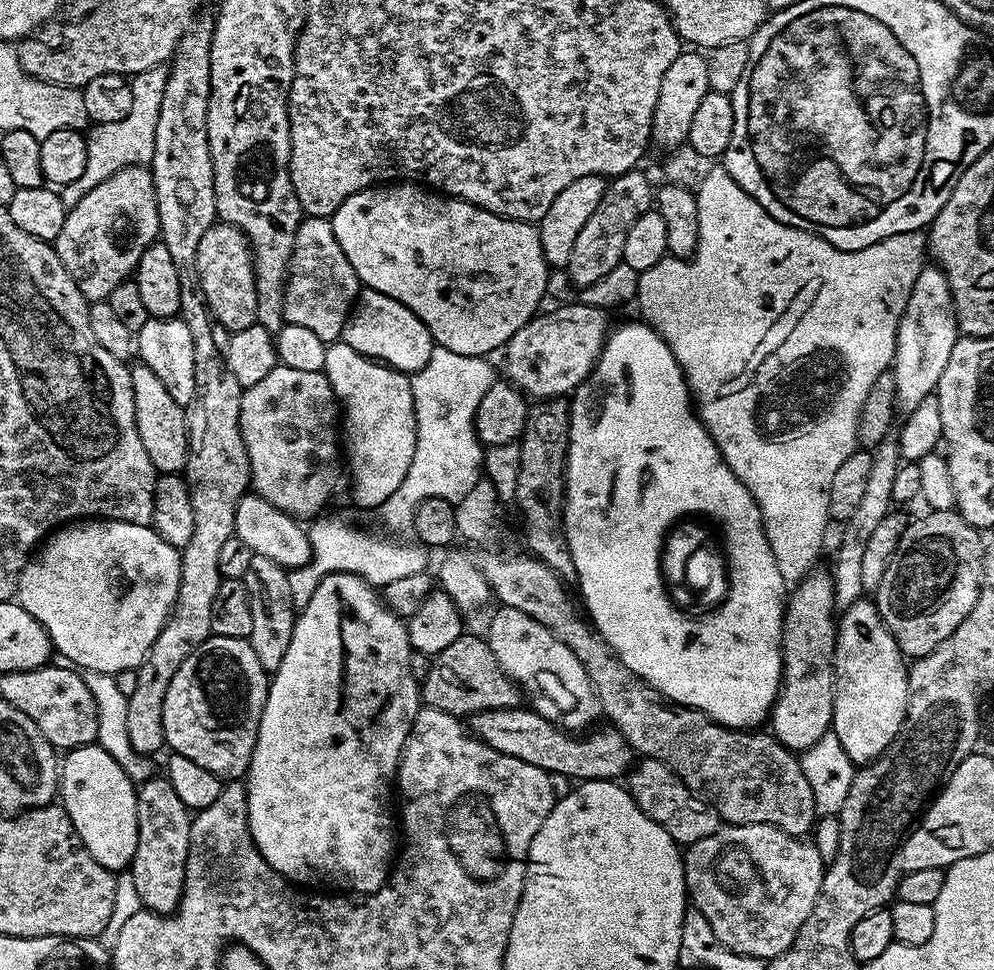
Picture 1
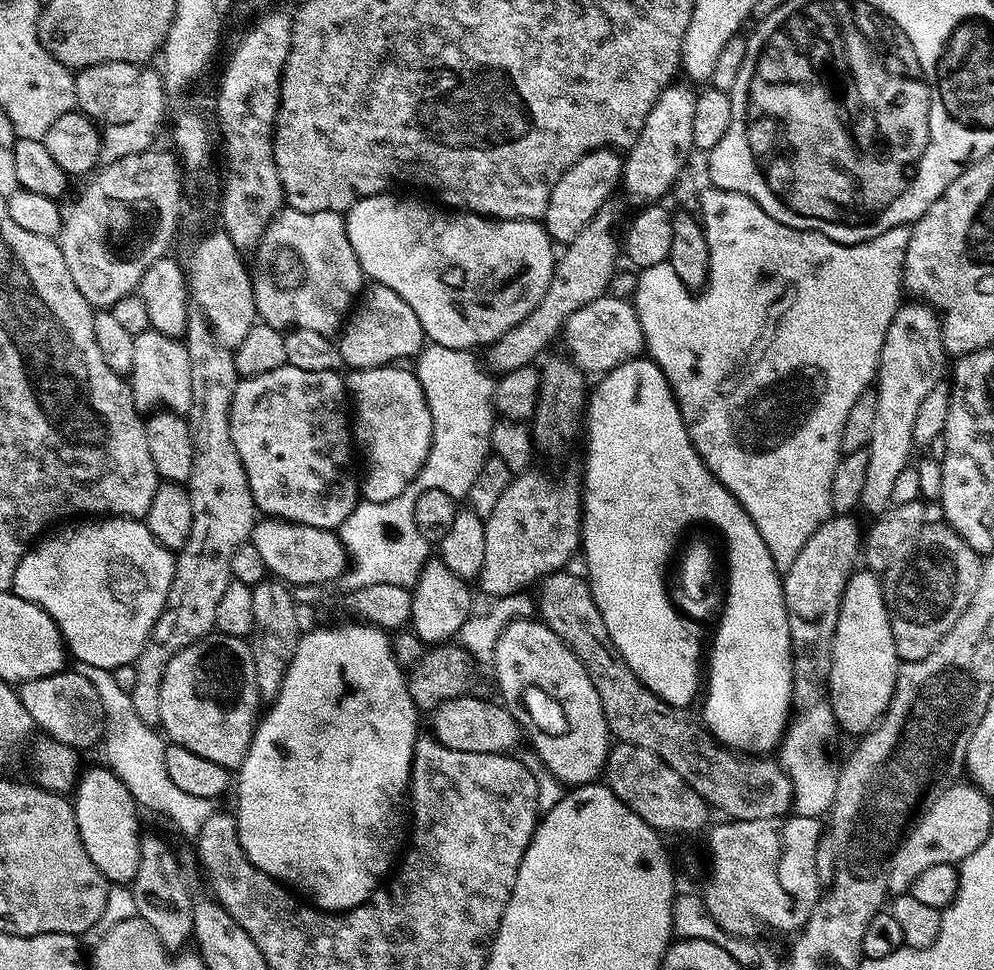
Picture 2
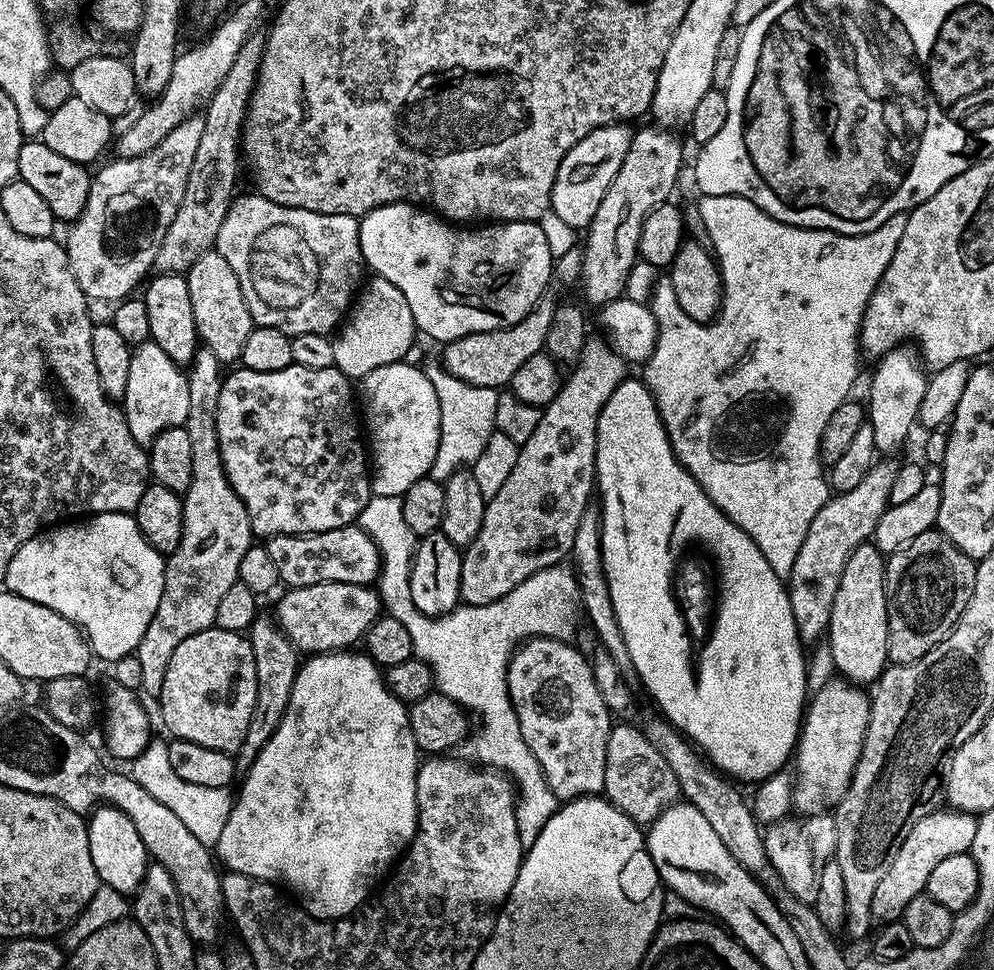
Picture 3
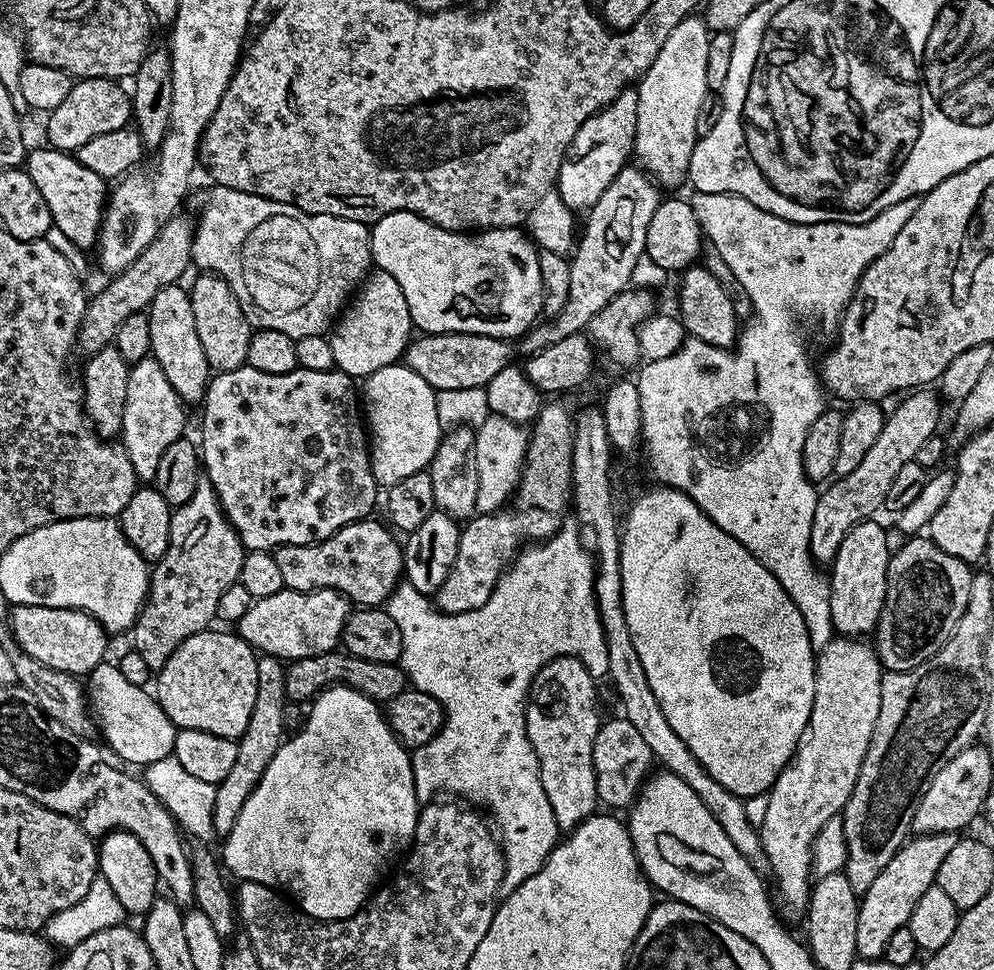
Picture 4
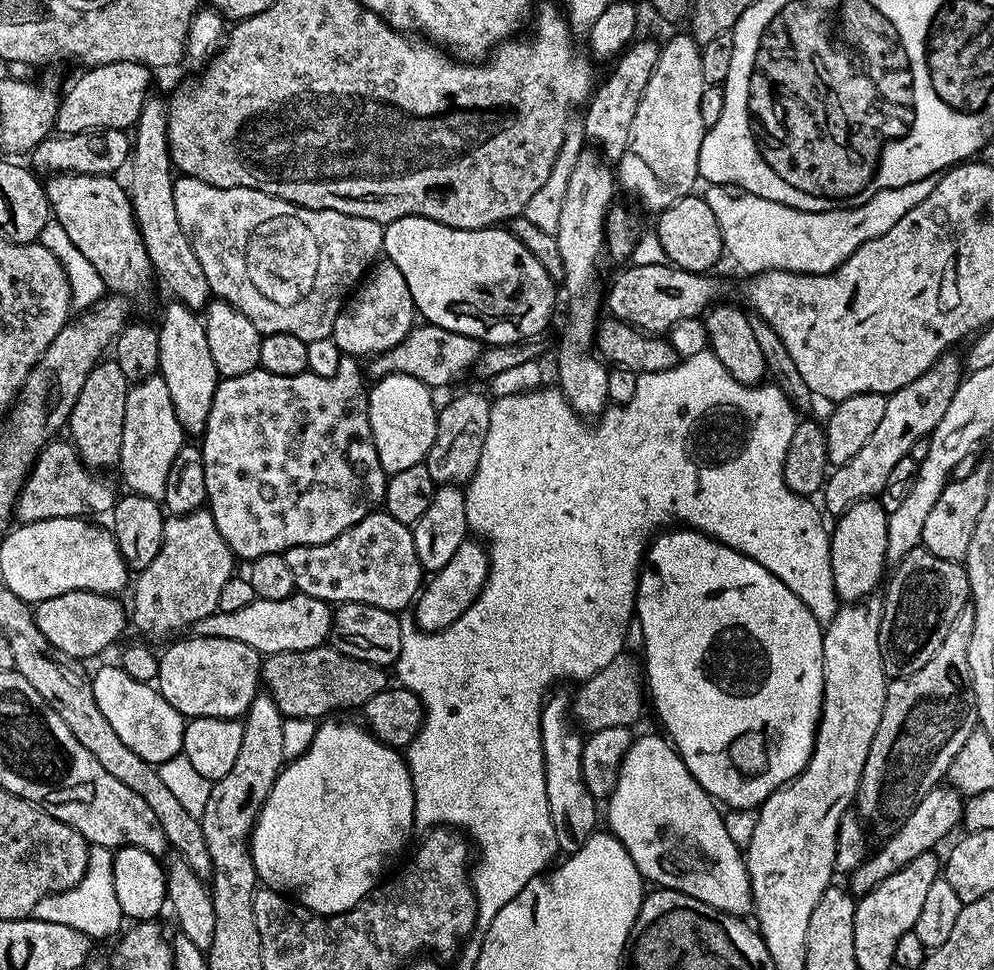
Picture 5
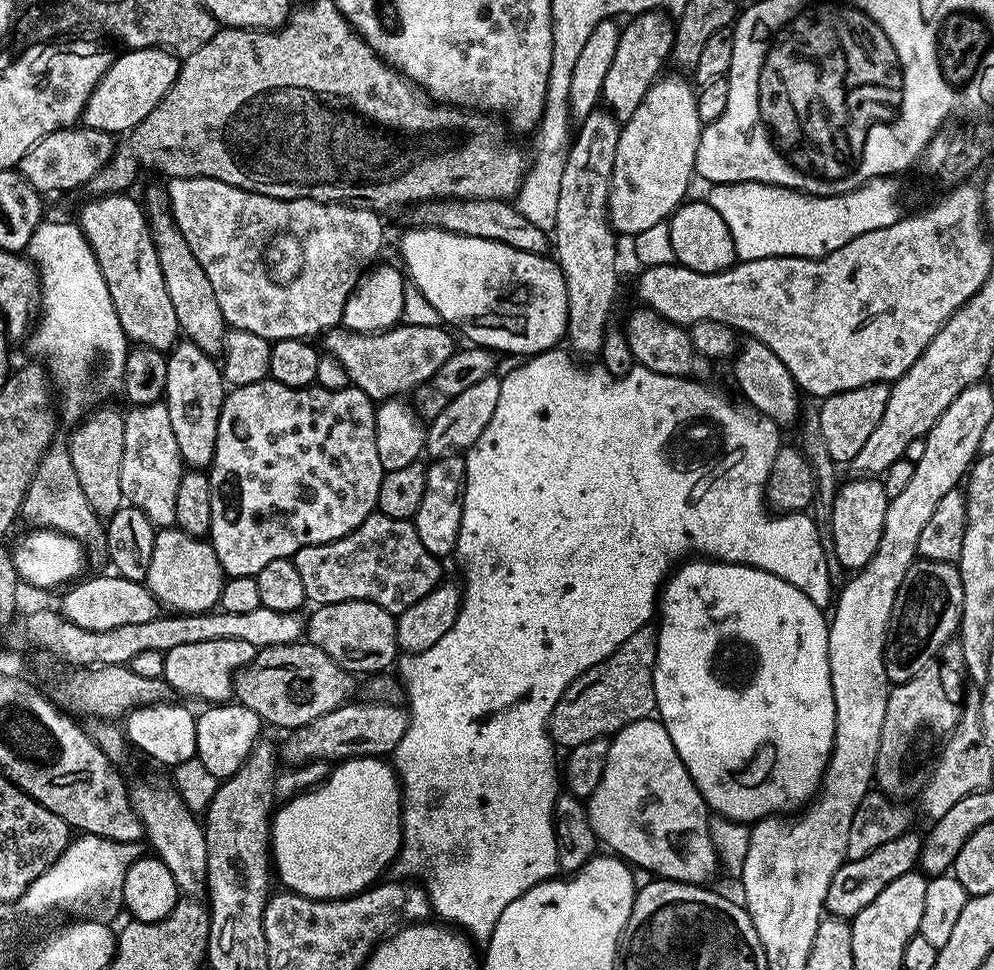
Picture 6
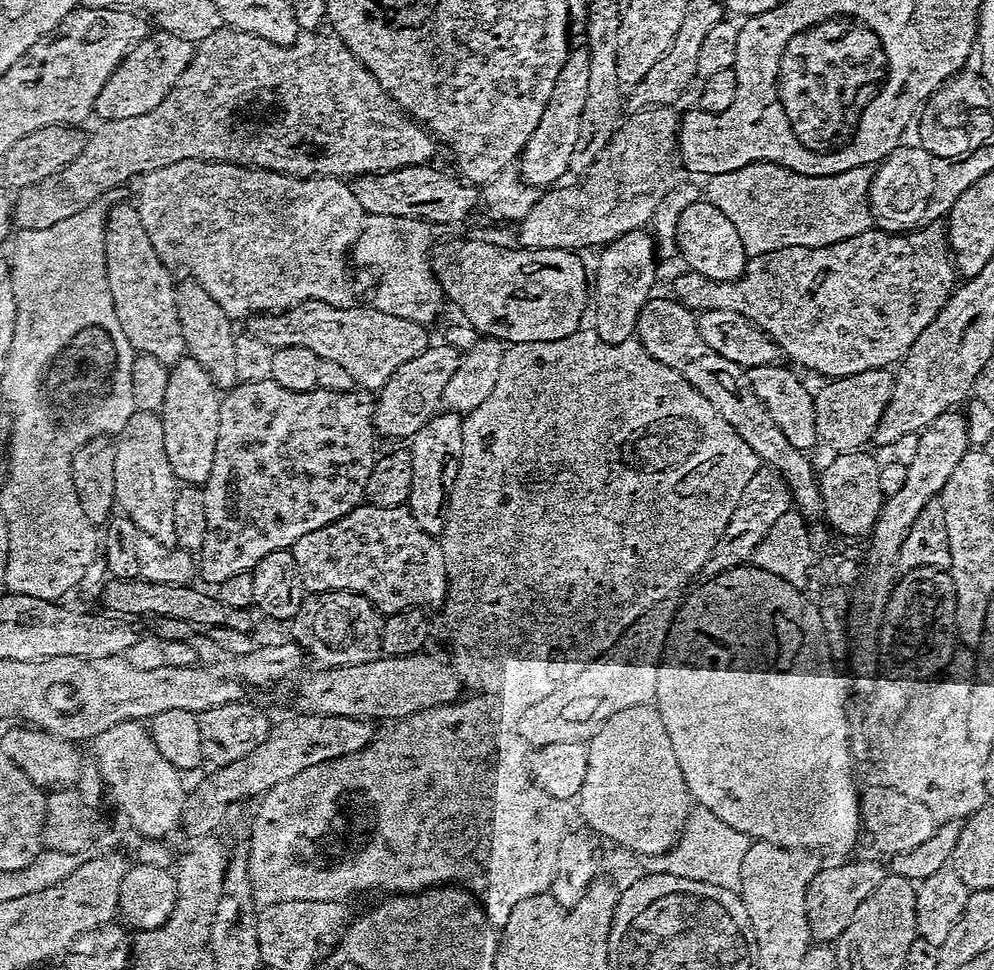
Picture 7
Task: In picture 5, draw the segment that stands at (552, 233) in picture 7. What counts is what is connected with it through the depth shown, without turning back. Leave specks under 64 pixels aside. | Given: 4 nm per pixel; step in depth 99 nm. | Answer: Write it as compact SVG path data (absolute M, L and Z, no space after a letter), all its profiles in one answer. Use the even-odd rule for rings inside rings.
M690 34L672 36L668 41L663 41L654 74L650 74L650 82L646 82L646 90L642 94L642 102L638 102L638 114L634 114L634 122L630 126L628 145L614 168L619 187L623 191L625 188L630 195L637 196L652 214L659 214L684 196L693 195L695 188L692 187L700 180L698 154L702 150L706 131L702 122L702 94L706 85L700 49L701 45Z

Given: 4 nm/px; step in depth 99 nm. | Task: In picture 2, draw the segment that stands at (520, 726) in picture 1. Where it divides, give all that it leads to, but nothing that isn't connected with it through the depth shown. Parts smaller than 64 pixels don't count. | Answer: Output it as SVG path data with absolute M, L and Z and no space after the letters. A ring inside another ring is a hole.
M465 694L458 698L446 698L438 707L432 709L432 739L442 742L450 750L466 750L466 754L490 754L499 752L508 754L513 751L519 740L522 740L520 723L510 714L503 703L495 699L483 700L480 696Z

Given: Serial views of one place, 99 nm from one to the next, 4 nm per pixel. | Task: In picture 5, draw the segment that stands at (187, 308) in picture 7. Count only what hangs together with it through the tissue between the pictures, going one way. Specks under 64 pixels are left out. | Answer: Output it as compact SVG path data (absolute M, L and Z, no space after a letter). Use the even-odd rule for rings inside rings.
M149 98L138 114L131 137L130 169L132 181L127 181L128 197L132 199L132 213L136 215L136 225L140 227L142 242L150 254L153 273L172 291L173 301L185 304L193 310L203 310L213 299L210 282L202 271L202 262L190 246L190 238L178 222L178 209L174 206L174 186L176 176L172 166L172 155L168 145L168 106L162 99Z

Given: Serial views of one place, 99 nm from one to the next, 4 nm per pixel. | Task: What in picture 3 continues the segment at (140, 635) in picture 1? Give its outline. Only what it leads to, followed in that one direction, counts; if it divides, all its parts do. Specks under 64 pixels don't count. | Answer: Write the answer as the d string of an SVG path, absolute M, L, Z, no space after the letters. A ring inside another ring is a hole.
M97 512L79 522L64 522L53 526L43 535L30 538L10 558L3 583L7 591L30 598L74 622L88 639L97 657L111 662L135 653L146 626L158 610L164 585L165 557L160 555L138 530L135 515L127 512Z

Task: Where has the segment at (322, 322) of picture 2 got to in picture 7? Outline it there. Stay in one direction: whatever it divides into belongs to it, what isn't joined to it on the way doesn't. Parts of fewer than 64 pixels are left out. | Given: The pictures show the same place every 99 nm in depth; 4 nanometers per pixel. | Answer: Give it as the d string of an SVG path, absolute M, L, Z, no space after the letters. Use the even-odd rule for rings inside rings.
M187 160L186 162L176 162L174 166L164 166L162 170L154 170L149 172L147 176L139 181L140 184L140 201L135 205L138 214L142 218L142 226L146 230L146 235L150 237L150 243L154 246L154 254L158 254L158 258L168 267L168 271L176 274L187 274L191 279L197 280L202 286L202 290L206 290L206 294L210 294L210 298L214 298L214 302L218 302L218 306L222 306L222 310L226 310L226 314L234 322L243 321L245 318L251 318L261 314L279 314L287 312L290 308L297 308L299 304L326 303L335 308L353 307L352 300L352 284L348 281L348 264L350 265L350 253L356 245L366 227L366 213L362 210L362 206L358 206L358 198L352 193L351 187L343 179L332 176L319 176L317 178L301 178L299 176L283 176L277 172L267 172L264 168L241 168L239 164L207 164L204 160Z

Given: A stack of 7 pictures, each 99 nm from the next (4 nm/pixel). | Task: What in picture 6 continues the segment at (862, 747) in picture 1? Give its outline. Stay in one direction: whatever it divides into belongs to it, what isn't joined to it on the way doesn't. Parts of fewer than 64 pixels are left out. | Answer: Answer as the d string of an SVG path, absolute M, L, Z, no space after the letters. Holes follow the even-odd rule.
M851 478L839 485L836 490L836 497L833 502L833 538L835 563L841 564L844 568L859 570L870 562L874 556L874 550L878 548L878 538L882 538L882 522L886 520L889 498L884 489L883 483L876 478Z

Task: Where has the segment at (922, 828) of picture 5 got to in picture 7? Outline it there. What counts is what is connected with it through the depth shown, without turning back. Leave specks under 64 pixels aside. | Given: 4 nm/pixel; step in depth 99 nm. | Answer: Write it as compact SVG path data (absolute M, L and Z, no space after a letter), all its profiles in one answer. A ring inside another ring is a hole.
M848 860L845 864L821 867L806 888L806 918L813 941L831 945L854 922L854 914L878 886L882 886L886 875L885 865L876 860Z

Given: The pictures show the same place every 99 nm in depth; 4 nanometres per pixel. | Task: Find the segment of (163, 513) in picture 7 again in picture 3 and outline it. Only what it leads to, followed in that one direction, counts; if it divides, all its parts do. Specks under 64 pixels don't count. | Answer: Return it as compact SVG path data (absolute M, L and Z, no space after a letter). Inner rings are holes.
M154 343L137 344L132 349L130 358L130 375L126 381L126 394L122 401L126 426L130 426L130 434L138 443L151 445L154 438L171 428L182 428L186 422L186 414L190 414L190 386L185 369L175 364L170 354L162 351L162 346Z

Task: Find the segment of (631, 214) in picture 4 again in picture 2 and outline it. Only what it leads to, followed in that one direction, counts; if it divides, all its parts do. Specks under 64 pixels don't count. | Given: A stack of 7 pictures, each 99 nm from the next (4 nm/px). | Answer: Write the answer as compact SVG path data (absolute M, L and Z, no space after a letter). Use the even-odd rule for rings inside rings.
M673 82L668 87L663 88L660 97L654 102L650 114L646 114L646 126L642 126L642 134L638 134L638 142L634 142L632 147L627 149L622 160L622 192L628 195L628 200L635 206L647 206L663 201L671 193L675 180L689 163L688 155L693 155L692 135L694 134L694 102L696 92L688 89L687 83L679 84Z

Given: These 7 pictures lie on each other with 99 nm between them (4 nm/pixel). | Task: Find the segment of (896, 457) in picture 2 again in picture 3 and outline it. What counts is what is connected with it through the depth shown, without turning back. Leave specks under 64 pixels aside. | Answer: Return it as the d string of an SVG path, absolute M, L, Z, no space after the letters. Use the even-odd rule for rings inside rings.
M912 346L892 348L875 361L876 369L872 372L872 385L868 388L868 400L866 399L866 420L874 430L874 442L877 453L896 454L896 451L904 444L904 439L912 432L912 424L917 423L916 415L918 406L922 406L922 394L926 394L928 376L926 369L918 355L917 349Z

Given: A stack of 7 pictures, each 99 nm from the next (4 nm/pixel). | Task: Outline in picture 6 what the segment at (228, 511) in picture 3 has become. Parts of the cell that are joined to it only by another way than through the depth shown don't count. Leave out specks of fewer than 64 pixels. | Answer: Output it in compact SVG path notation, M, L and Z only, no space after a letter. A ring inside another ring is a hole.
M175 526L157 531L154 538L154 554L150 554L150 570L146 583L161 609L172 614L211 612L219 605L220 591L225 579L211 543L186 534Z

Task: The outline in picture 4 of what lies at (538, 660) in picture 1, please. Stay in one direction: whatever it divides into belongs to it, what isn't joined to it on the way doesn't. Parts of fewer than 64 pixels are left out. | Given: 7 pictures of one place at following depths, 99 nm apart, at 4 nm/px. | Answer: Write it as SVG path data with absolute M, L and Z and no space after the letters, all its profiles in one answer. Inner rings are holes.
M560 656L556 660L551 660L546 666L542 666L542 670L538 670L538 674L532 680L532 688L528 691L528 702L524 705L526 734L530 738L530 746L534 750L534 754L538 754L538 766L542 774L542 790L546 790L546 798L550 798L550 810L554 810L554 822L558 822L561 833L564 834L571 834L575 831L576 827L583 820L590 819L598 808L596 779L594 778L594 738L598 738L602 715L600 716L600 704L596 701L596 684L598 684L597 677L592 676L590 670L586 670L586 666L582 661L573 656Z

